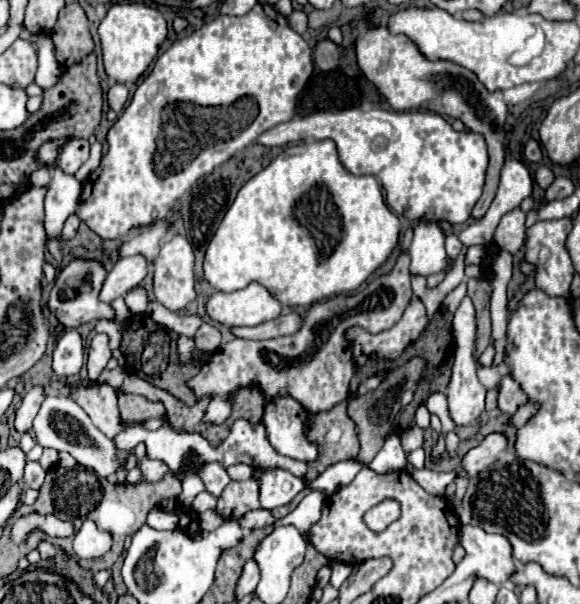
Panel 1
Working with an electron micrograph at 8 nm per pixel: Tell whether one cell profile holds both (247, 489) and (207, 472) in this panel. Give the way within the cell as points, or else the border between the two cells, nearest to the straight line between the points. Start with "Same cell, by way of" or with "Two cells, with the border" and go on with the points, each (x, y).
Two cells, with the border (218, 497), (222, 495), (222, 492), (225, 492), (226, 486), (228, 486), (231, 480)

